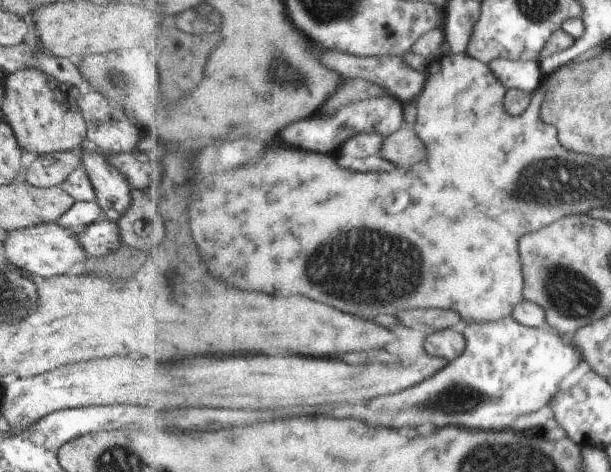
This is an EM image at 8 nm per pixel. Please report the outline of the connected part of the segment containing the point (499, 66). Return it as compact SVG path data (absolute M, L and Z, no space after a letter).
M489 57L485 63L507 87L533 93L542 82L543 76L538 61L510 60L509 58Z

